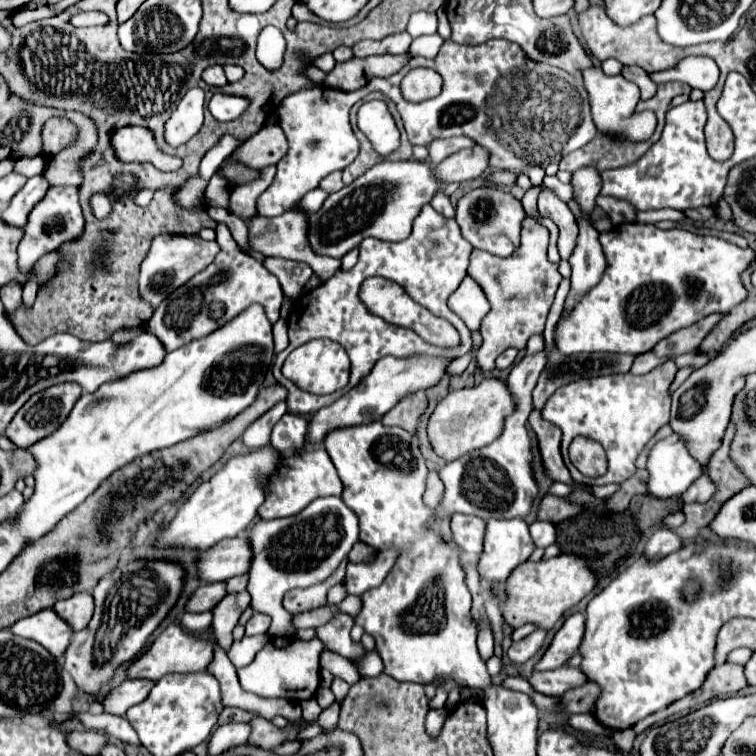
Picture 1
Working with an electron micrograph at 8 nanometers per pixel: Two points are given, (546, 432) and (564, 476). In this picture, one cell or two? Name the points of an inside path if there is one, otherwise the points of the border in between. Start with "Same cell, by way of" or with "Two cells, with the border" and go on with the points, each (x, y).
Same cell, by way of (555, 454)

